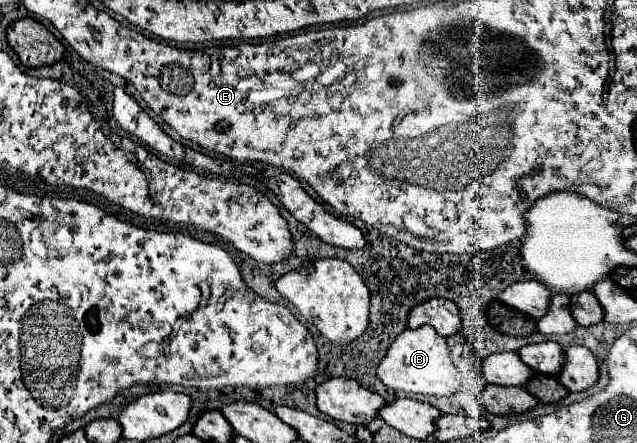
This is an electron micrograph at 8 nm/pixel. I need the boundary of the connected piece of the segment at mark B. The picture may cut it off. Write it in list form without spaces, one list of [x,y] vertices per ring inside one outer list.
[[[423,325],[419,329],[405,329],[401,335],[397,335],[377,367],[377,377],[383,381],[383,385],[387,385],[393,391],[441,397],[453,395],[461,383],[459,373],[451,363],[445,337],[437,335],[431,325]]]

